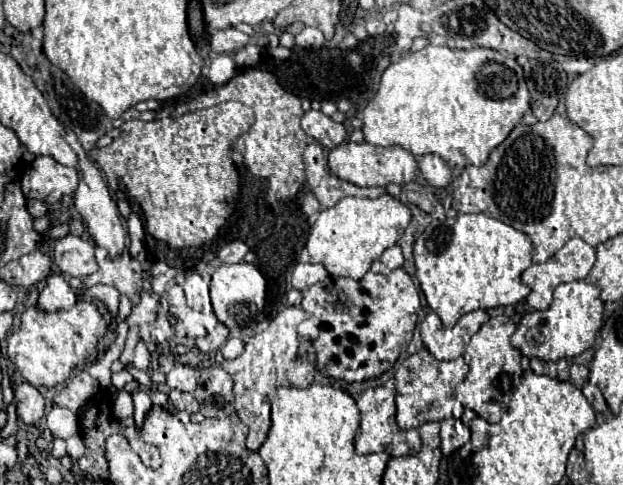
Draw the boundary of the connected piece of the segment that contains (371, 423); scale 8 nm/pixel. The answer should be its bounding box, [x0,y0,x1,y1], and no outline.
[354,387,420,455]

